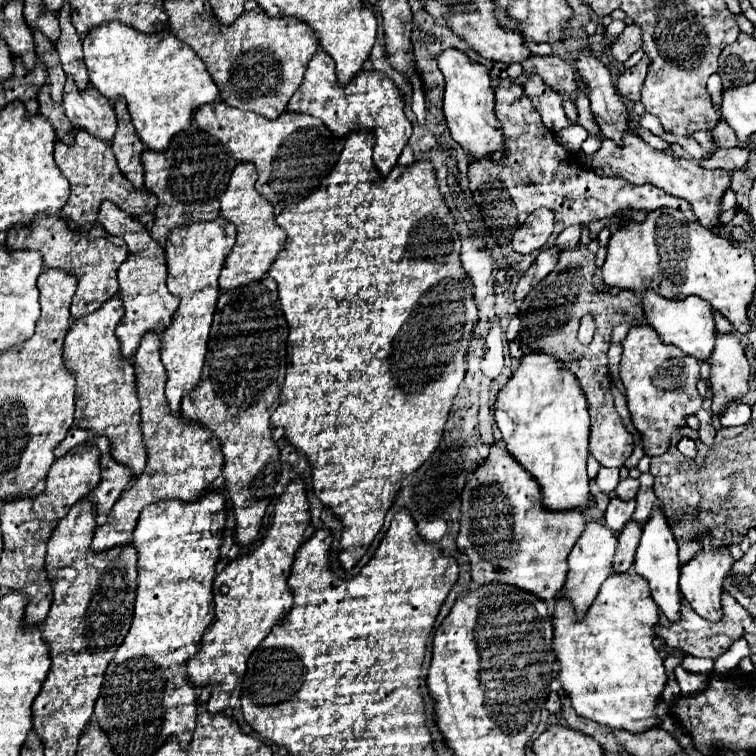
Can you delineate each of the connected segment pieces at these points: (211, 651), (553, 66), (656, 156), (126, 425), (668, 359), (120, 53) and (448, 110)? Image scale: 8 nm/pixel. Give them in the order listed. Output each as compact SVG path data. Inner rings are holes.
M299 476L279 496L267 538L249 554L231 560L223 572L217 574L213 582L215 622L205 630L197 656L191 656L187 662L189 680L195 688L215 684L207 702L207 710L211 714L223 712L237 704L251 652L271 632L271 628L289 614L289 608L293 608L293 594L289 592L287 578L309 524L309 502L305 496L303 478Z
M529 56L523 62L523 68L525 74L541 76L545 84L549 84L549 88L557 90L569 102L575 104L577 78L575 78L575 70L565 60L561 60L559 56Z
M627 132L623 138L623 148L613 144L613 140L603 140L603 146L597 152L597 160L589 160L587 166L593 168L599 176L621 176L629 180L631 184L655 184L657 188L663 188L667 194L685 198L697 220L709 228L719 228L719 216L721 216L721 198L729 188L731 174L725 170L707 170L702 168L695 160L685 159L661 150L651 148L647 142L641 140L641 136Z
M119 296L107 300L97 312L75 320L65 338L65 364L77 380L75 394L75 422L79 428L107 434L111 438L111 456L129 466L139 476L147 464L145 444L141 440L141 406L137 400L135 366L133 360L125 360L119 350L115 328L121 322L125 308Z
M633 326L623 340L623 358L619 364L619 378L625 386L627 408L635 430L643 436L643 450L647 456L665 454L671 442L671 434L687 424L687 418L701 408L701 396L697 392L699 364L691 356L683 354L677 346L661 342L651 326Z
M109 22L85 34L83 52L91 86L109 100L117 96L127 100L137 134L143 144L155 152L163 152L175 132L191 124L195 108L219 96L203 60L171 30L143 34L133 26Z
M447 50L439 56L439 68L445 76L445 100L443 114L451 138L469 154L473 160L491 158L493 162L501 160L505 154L501 124L493 112L495 94L491 90L491 78L485 66L471 64L471 60L459 50Z

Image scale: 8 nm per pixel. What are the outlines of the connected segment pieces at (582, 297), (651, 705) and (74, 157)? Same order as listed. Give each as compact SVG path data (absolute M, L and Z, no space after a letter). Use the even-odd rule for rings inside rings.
M579 244L573 250L563 250L559 254L559 262L555 270L533 290L521 304L521 344L527 348L537 348L535 352L553 354L555 360L563 362L563 366L577 376L581 390L587 400L587 410L591 416L591 444L589 450L601 466L621 468L625 460L631 456L635 444L633 436L625 430L611 396L609 384L609 360L607 350L611 346L611 332L615 326L623 322L635 322L643 318L643 294L621 290L617 296L609 292L595 292L593 288L593 272L595 272L595 254ZM591 312L597 322L595 338L589 346L577 340L579 320L583 314Z
M637 572L609 576L581 622L575 622L573 606L567 598L555 600L553 648L561 662L559 680L579 716L589 718L611 730L627 730L631 734L641 734L661 726L661 720L655 714L655 706L665 690L667 674L663 668L663 658L653 646L653 626L657 622L659 608L657 604L653 604L653 598L649 596L649 584L645 584L645 578L637 576Z
M79 130L71 146L61 144L59 140L55 142L55 162L71 186L71 196L65 208L61 210L61 218L67 222L67 226L71 226L71 230L83 232L95 226L97 210L103 200L111 200L113 204L117 204L123 212L131 216L141 216L143 212L155 212L157 198L147 188L133 188L133 184L125 180L125 176L117 168L111 142L97 140L95 136L89 136L89 132Z

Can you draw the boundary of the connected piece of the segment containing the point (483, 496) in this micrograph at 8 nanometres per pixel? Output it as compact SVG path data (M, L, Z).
M493 444L487 462L481 468L469 472L461 500L463 506L459 518L461 530L457 536L457 548L471 560L471 578L475 586L499 582L521 588L525 592L533 592L533 596L541 600L557 598L567 578L567 556L585 530L585 516L581 512L545 510L541 506L539 484L517 464L517 460L513 460L513 456L507 454L503 444Z

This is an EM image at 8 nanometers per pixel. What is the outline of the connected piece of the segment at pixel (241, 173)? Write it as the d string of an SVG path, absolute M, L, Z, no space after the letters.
M239 162L231 174L225 194L221 196L221 216L237 226L237 242L233 250L227 254L219 276L221 292L235 290L243 284L249 284L251 280L259 280L271 268L273 260L277 258L279 250L287 240L285 230L275 222L273 208L269 208L269 202L259 192L255 192L255 182L257 182L255 166L249 162Z

